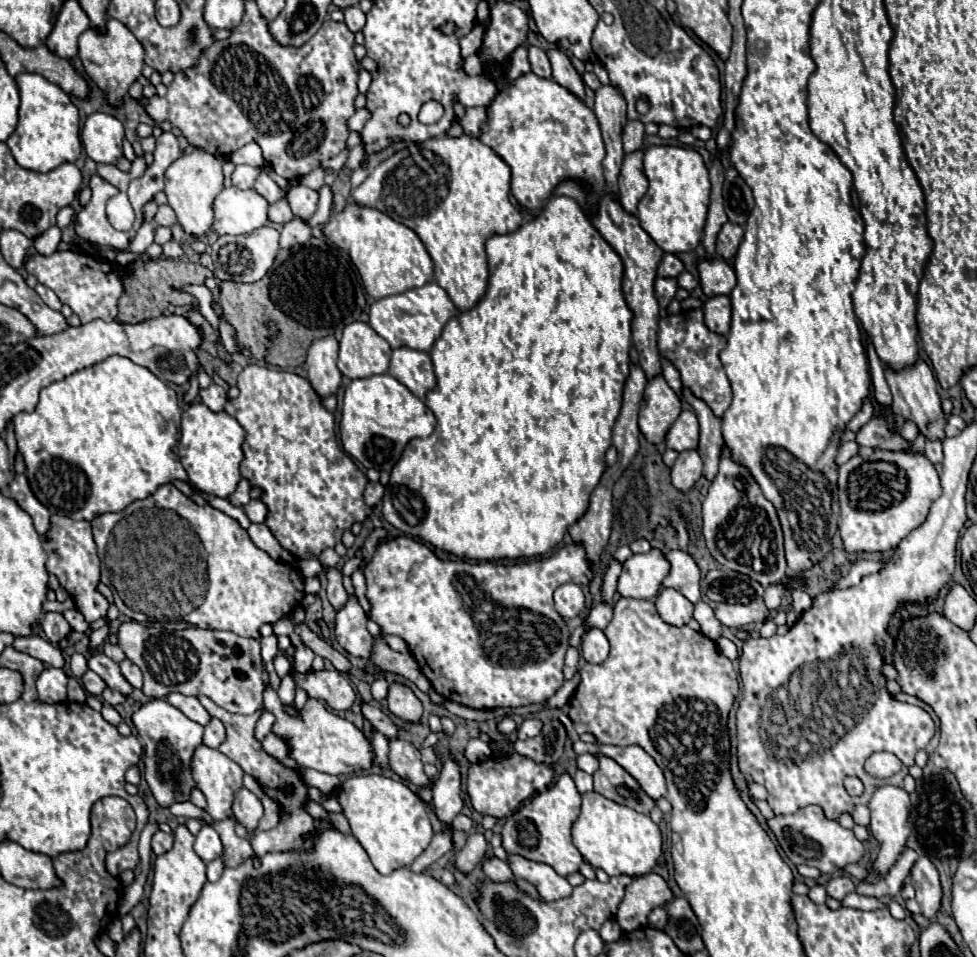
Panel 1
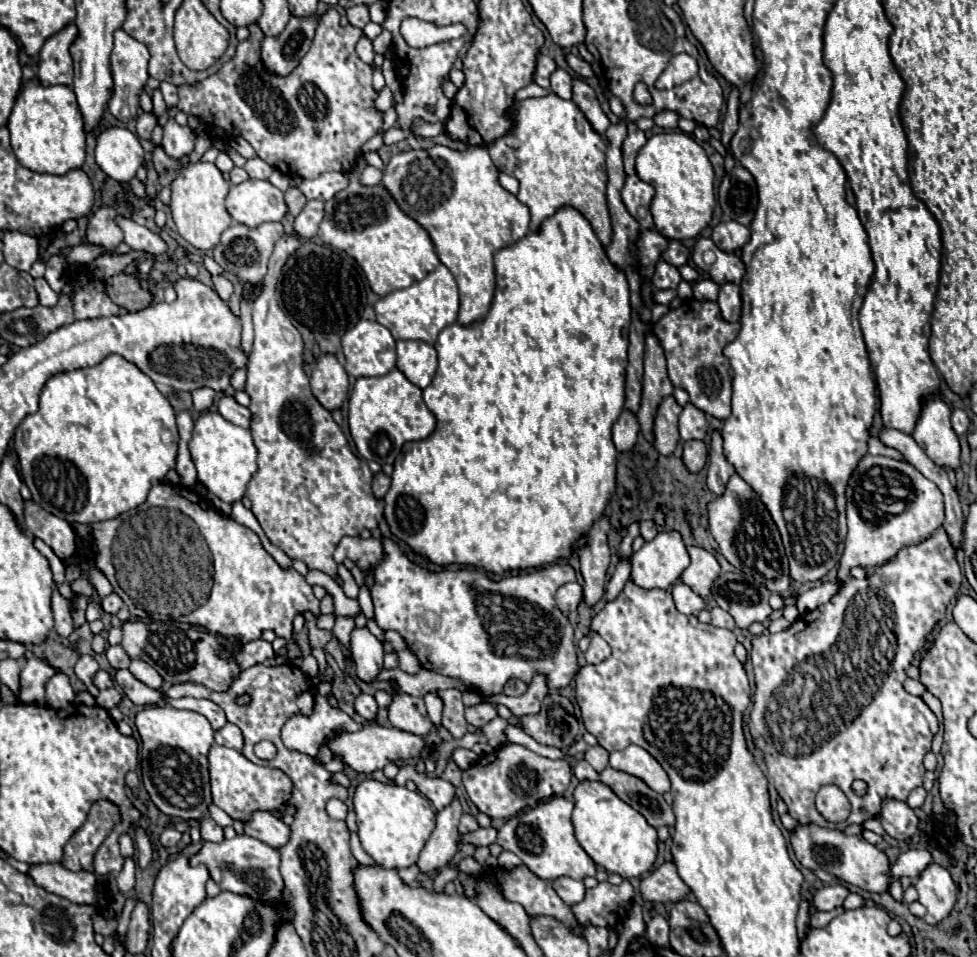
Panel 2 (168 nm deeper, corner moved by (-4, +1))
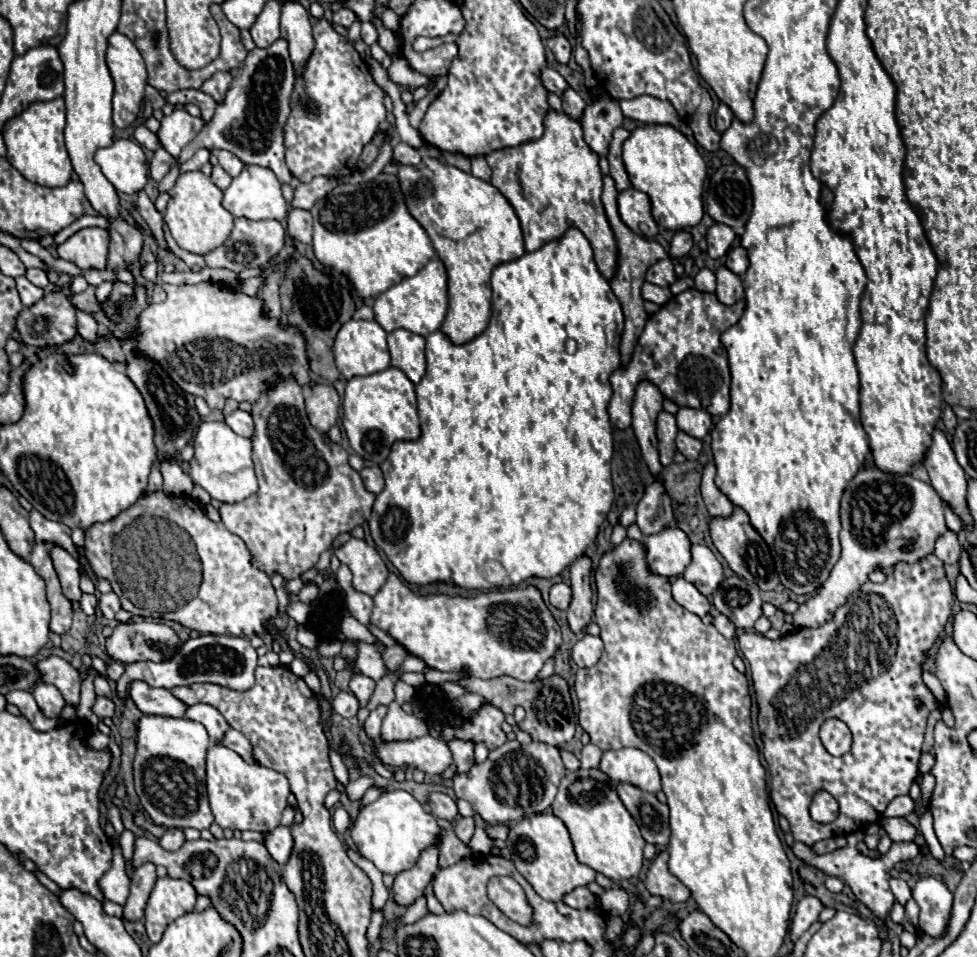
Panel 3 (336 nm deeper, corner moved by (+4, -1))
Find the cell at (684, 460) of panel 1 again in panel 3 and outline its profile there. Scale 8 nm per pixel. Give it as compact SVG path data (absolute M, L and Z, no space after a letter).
M678 432L678 436L676 436L676 446L678 446L678 450L680 450L686 458L694 460L694 458L698 458L698 454L700 454L700 450L702 450L702 440L692 438L692 436L688 436L686 432Z

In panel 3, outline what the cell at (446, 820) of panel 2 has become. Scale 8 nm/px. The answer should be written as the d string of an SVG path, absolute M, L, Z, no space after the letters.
M440 844L424 850L414 868L396 874L392 884L392 898L398 906L408 908L424 894L424 888L430 884L438 868L438 850Z

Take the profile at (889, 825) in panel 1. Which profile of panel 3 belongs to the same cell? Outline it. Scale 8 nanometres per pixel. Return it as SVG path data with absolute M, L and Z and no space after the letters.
M886 818L882 820L882 824L886 828L886 834L894 842L908 842L916 836L916 828L906 818Z

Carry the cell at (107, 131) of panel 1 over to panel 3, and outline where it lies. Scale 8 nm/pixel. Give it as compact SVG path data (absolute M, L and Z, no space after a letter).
M114 140L112 146L96 152L96 162L118 192L136 194L148 184L146 154L132 140Z

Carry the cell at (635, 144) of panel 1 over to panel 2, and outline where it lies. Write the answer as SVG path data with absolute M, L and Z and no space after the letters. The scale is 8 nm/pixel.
M628 122L628 136L622 144L622 156L624 156L624 168L626 174L634 172L634 160L640 152L640 148L646 144L646 134L632 122Z

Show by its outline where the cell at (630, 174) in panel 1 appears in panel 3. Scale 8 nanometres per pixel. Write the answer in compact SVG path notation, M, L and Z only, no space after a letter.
M628 188L628 190L620 192L618 208L620 208L622 222L636 234L640 234L648 240L652 240L658 234L658 224L652 216L650 198L644 192L640 192L636 188Z

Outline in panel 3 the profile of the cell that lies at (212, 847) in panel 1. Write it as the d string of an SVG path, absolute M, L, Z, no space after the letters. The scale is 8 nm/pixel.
M142 716L138 722L138 742L134 758L134 784L142 808L164 828L210 828L214 822L206 796L206 750L208 732L188 718Z

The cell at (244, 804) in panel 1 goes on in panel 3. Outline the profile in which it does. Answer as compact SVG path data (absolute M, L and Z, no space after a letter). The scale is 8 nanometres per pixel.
M278 826L272 832L268 832L268 838L266 838L264 846L268 848L270 856L278 864L284 864L284 860L288 860L288 852L292 852L292 834L290 834L290 828Z

